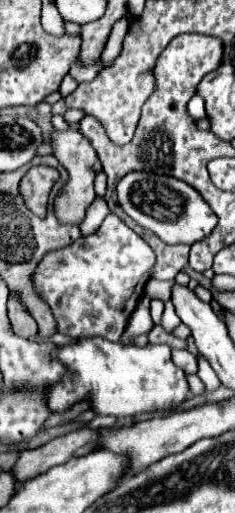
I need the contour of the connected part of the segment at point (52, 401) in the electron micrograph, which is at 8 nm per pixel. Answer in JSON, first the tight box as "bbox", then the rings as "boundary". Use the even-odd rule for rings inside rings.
{"bbox":[45,338,189,418],"boundary":[[[79,338],[67,346],[57,346],[53,358],[65,364],[67,376],[49,386],[45,402],[51,414],[61,414],[77,402],[87,400],[95,414],[127,418],[141,412],[171,410],[189,394],[185,372],[173,364],[167,344],[147,344],[141,348],[105,338]]]}

